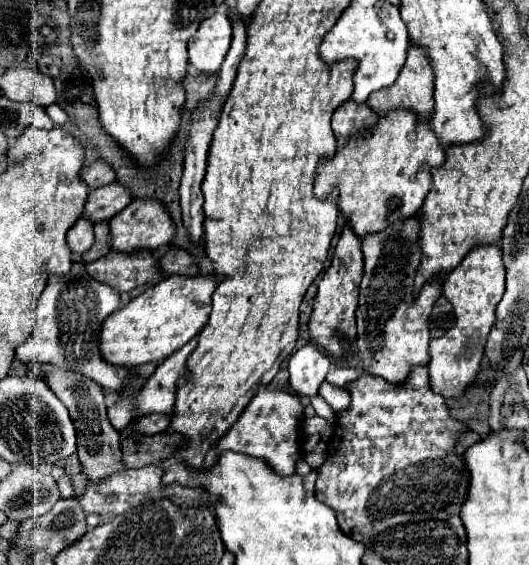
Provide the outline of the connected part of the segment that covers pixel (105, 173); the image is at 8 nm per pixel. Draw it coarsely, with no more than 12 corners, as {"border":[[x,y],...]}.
{"border":[[97,159],[81,169],[89,187],[101,187],[115,179],[111,163]]}

